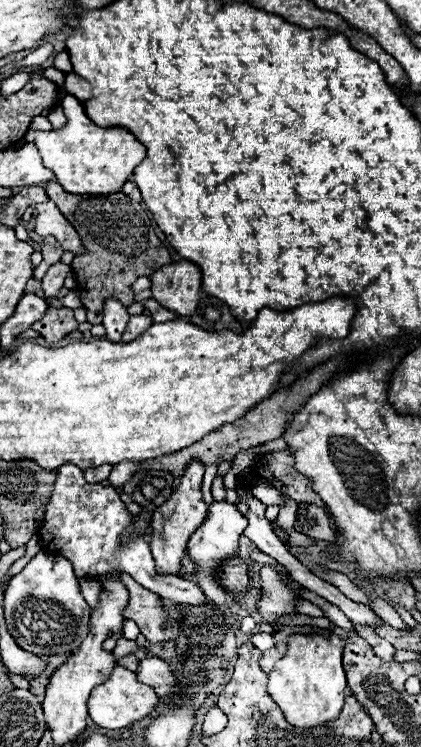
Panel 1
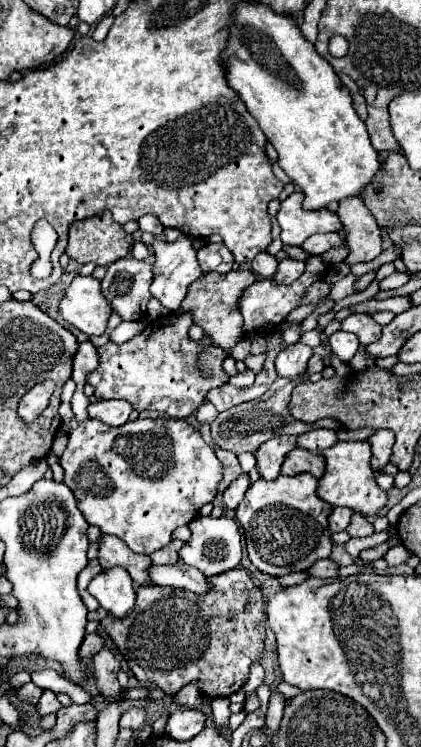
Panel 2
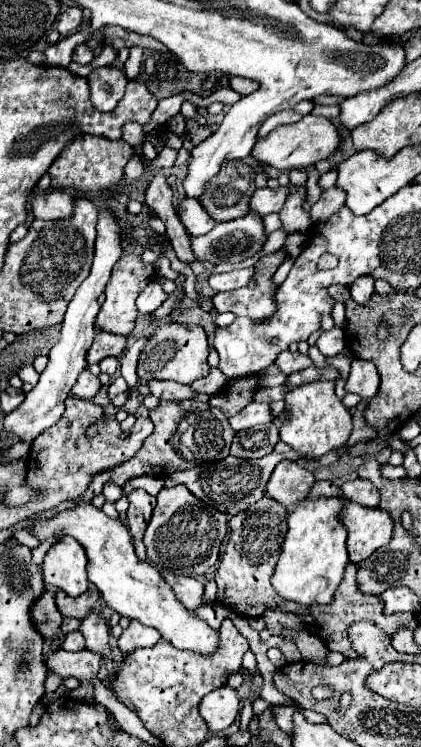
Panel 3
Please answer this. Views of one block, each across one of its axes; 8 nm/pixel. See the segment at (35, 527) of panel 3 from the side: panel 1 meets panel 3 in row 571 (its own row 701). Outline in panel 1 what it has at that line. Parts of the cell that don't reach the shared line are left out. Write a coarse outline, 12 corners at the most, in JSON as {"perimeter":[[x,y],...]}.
{"perimeter":[[114,666],[90,698],[90,718],[122,730],[152,714],[156,692]]}

